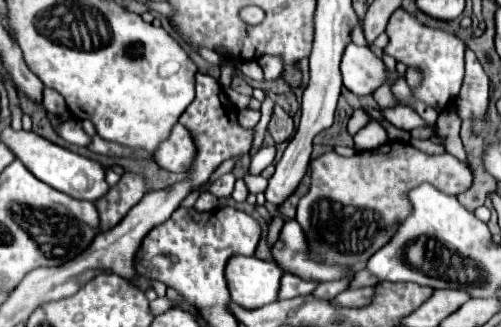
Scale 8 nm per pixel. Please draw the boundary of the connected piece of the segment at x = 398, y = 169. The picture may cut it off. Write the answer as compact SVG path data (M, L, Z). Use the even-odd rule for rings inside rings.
M392 140L384 146L368 152L356 152L350 158L344 158L336 152L326 152L320 158L314 160L314 170L310 178L308 192L300 198L296 206L296 220L300 222L310 258L314 262L322 262L328 266L348 266L352 270L360 270L366 266L366 260L390 240L394 234L394 228L410 214L410 202L406 200L406 192L422 182L434 184L438 190L446 194L458 196L460 192L468 190L472 184L472 174L468 164L460 162L456 156L444 152L444 154L426 154L416 150L410 144Z

